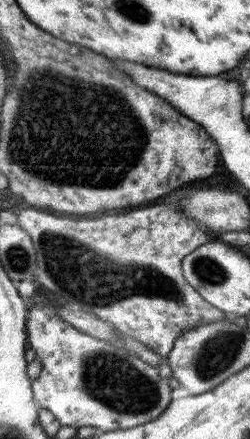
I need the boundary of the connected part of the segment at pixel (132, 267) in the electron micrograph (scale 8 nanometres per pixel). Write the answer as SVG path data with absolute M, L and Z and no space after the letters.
M178 204L145 205L123 215L101 215L95 219L71 219L37 209L21 209L17 211L17 219L16 224L31 237L37 251L36 276L45 289L61 299L79 303L80 309L97 315L111 324L118 334L140 341L162 358L169 356L176 340L187 334L189 329L205 323L225 321L230 317L206 302L183 277L181 260L213 237L209 237L209 233L205 233L207 230L203 230L195 221L189 221Z

